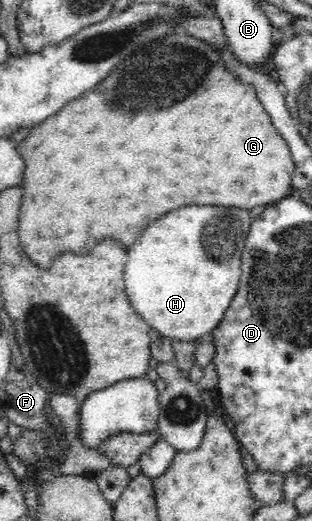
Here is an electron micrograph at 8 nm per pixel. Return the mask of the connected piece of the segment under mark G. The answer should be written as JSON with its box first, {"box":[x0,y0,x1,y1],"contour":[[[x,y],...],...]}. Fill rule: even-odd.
{"box":[16,32,295,269],"contour":[[[182,32],[169,34],[157,38],[157,41],[151,41],[149,45],[129,55],[122,63],[117,64],[116,69],[113,69],[113,73],[105,81],[101,81],[97,87],[72,99],[52,117],[35,126],[23,140],[16,143],[17,151],[25,162],[24,175],[20,184],[23,187],[23,207],[21,207],[18,229],[25,253],[37,265],[43,269],[49,269],[61,253],[71,251],[77,255],[87,255],[95,247],[95,243],[107,237],[117,239],[121,247],[131,247],[141,237],[141,233],[147,229],[149,223],[157,221],[161,215],[169,213],[171,209],[177,209],[183,205],[221,205],[221,207],[253,209],[257,205],[275,203],[290,195],[295,164],[293,157],[289,155],[289,147],[285,145],[283,137],[269,121],[269,115],[261,107],[261,101],[257,101],[255,89],[249,84],[239,85],[241,82],[233,75],[235,74],[227,71],[221,55],[213,46]]]}

